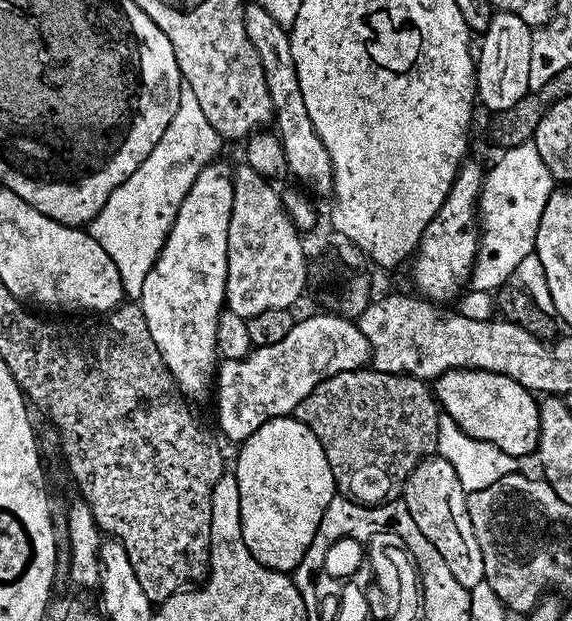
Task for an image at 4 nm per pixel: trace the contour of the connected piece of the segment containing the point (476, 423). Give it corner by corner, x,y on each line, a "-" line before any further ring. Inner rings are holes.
456,368
436,377
434,395
439,407
463,432
470,434
475,440
485,440
498,446
498,450
502,450
505,457
521,458
520,456
528,456
531,452
533,455
539,449
540,406
537,397
528,389
519,387
514,378
481,368

